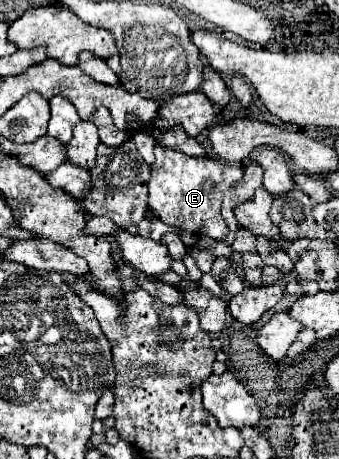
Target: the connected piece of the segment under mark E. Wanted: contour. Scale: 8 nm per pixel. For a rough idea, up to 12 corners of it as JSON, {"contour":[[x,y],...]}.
{"contour":[[160,143],[148,209],[222,241],[222,195],[244,167]]}

